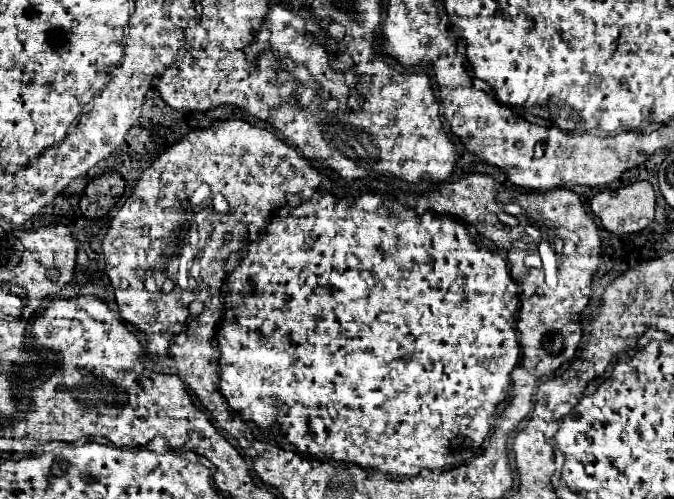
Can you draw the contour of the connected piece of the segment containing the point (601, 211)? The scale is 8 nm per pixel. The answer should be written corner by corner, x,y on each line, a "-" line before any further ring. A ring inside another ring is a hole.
638,181
618,191
600,191
592,197
590,209
608,231
636,233
654,221
656,195
650,181

